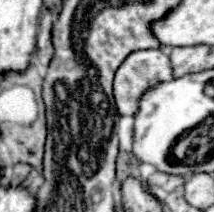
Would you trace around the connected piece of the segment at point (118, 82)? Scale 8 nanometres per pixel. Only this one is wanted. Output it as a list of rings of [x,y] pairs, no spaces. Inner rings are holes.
[[[162,49],[132,51],[114,77],[114,97],[120,115],[136,115],[140,97],[158,83],[172,81],[170,59]]]

